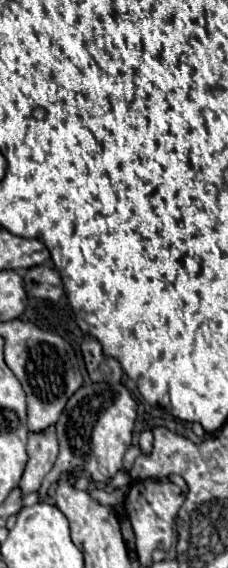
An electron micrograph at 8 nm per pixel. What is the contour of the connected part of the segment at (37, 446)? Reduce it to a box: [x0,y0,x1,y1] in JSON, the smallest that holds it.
[18,426,58,496]

